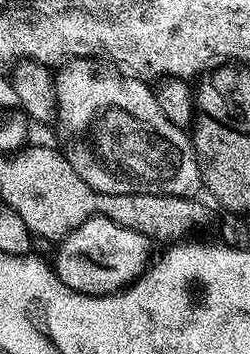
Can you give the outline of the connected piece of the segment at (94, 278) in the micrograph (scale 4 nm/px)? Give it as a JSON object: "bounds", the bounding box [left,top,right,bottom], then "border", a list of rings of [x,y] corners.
{"bounds":[53,216,152,296],"border":[[[95,216],[84,222],[76,232],[70,232],[58,248],[59,257],[53,260],[53,267],[59,273],[61,282],[65,282],[65,286],[74,292],[84,292],[90,296],[114,294],[134,284],[152,263],[152,241],[137,234],[137,230],[117,226],[117,222],[104,216]]]}

